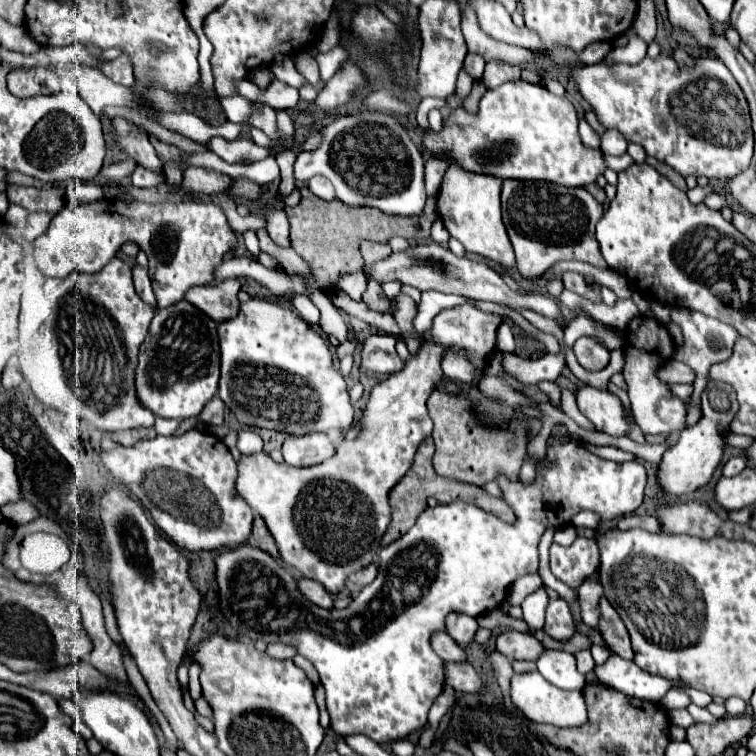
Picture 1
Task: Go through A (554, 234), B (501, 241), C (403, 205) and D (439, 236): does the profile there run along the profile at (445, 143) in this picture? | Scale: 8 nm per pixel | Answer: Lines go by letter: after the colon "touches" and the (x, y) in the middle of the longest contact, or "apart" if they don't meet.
A: touches (544, 181)
B: touches (476, 172)
C: touches (422, 155)
D: apart

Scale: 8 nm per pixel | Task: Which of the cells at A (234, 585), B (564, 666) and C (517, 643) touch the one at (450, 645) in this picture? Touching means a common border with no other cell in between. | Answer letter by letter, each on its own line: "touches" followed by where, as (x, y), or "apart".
A: touches (432, 648)
B: apart
C: apart

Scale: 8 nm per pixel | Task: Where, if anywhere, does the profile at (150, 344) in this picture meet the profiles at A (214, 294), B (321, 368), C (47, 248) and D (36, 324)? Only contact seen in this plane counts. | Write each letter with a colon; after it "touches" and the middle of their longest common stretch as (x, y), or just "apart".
A: touches (199, 311)
B: touches (219, 357)
C: touches (170, 305)
D: touches (136, 368)

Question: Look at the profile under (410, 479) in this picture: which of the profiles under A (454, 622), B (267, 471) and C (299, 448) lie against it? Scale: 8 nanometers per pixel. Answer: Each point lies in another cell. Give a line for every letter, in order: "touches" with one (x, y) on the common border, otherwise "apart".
A: apart
B: touches (395, 485)
C: apart

